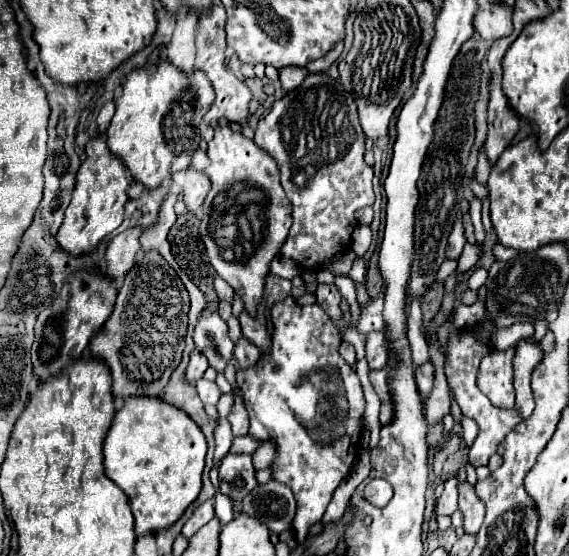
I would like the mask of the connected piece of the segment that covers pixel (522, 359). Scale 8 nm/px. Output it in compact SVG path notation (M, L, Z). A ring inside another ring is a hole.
M521 338L515 344L515 358L513 358L513 382L515 382L515 394L517 404L515 408L527 418L533 412L533 396L531 396L531 372L541 362L543 350L539 344L535 344L531 338Z

